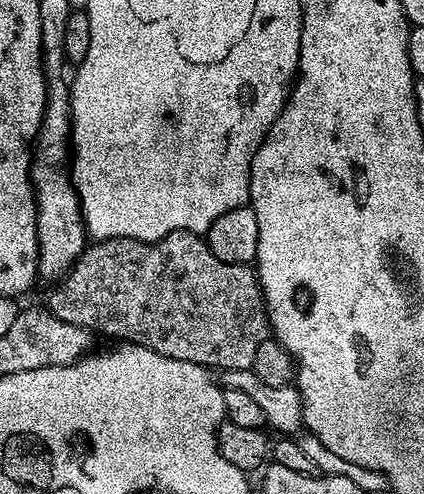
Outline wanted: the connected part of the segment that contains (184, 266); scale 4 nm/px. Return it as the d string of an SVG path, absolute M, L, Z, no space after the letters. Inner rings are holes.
M184 230L173 232L169 236L165 236L163 239L161 239L160 242L138 242L137 240L133 240L132 238L104 238L102 240L96 241L94 244L88 245L86 249L84 249L83 253L79 255L78 262L75 262L71 266L70 270L67 271L65 277L62 280L56 281L52 286L55 287L52 288L51 295L48 296L47 302L45 302L45 306L46 309L50 310L53 316L57 316L57 320L65 320L65 324L77 324L78 326L83 326L86 328L86 330L90 330L92 332L98 332L98 330L100 330L101 333L108 334L108 336L111 338L119 338L115 340L122 340L124 343L127 344L143 346L145 349L157 352L161 356L169 356L175 362L192 362L193 364L202 366L211 372L222 372L224 370L250 370L251 365L254 362L254 356L257 353L257 348L260 347L262 341L265 341L269 338L267 306L263 302L263 290L259 286L258 273L256 273L256 271L252 269L250 265L242 266L241 264L225 264L225 260L217 260L217 256L213 256L213 252L207 246L206 241L204 241L204 239L200 237L200 235L190 234L189 232L185 232Z

